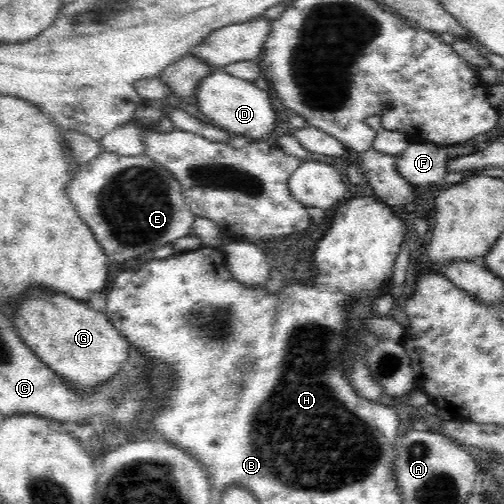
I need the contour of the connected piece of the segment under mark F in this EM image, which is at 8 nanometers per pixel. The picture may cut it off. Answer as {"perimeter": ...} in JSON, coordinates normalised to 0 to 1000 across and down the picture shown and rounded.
{"perimeter":[[[817,284],[802,302],[784,308],[786,335],[827,375],[863,365],[869,369],[887,337],[885,292],[861,284]]]}

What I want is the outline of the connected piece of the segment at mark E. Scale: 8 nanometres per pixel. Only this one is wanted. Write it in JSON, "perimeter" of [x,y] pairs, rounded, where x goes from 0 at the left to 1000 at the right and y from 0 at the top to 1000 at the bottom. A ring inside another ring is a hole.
{"perimeter":[[[202,298],[183,321],[153,329],[133,383],[218,522],[238,522],[379,466],[389,433],[365,397],[359,365],[290,306],[238,310]]]}

